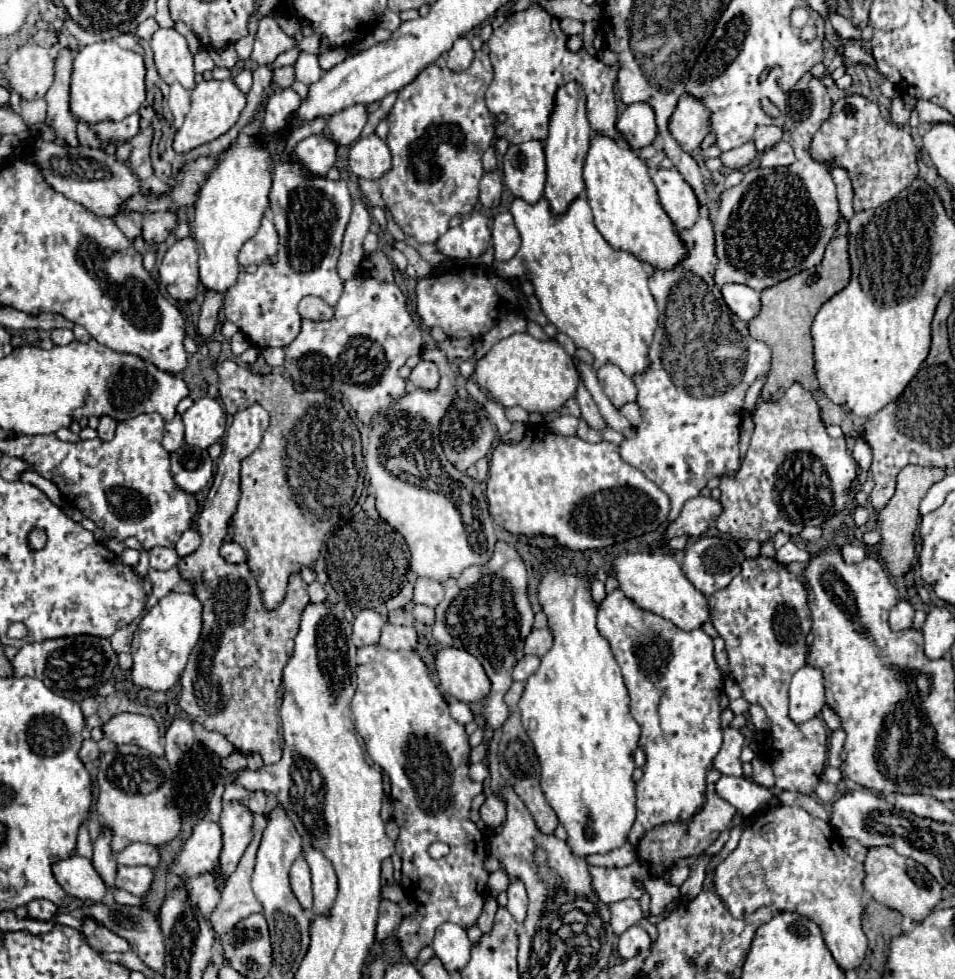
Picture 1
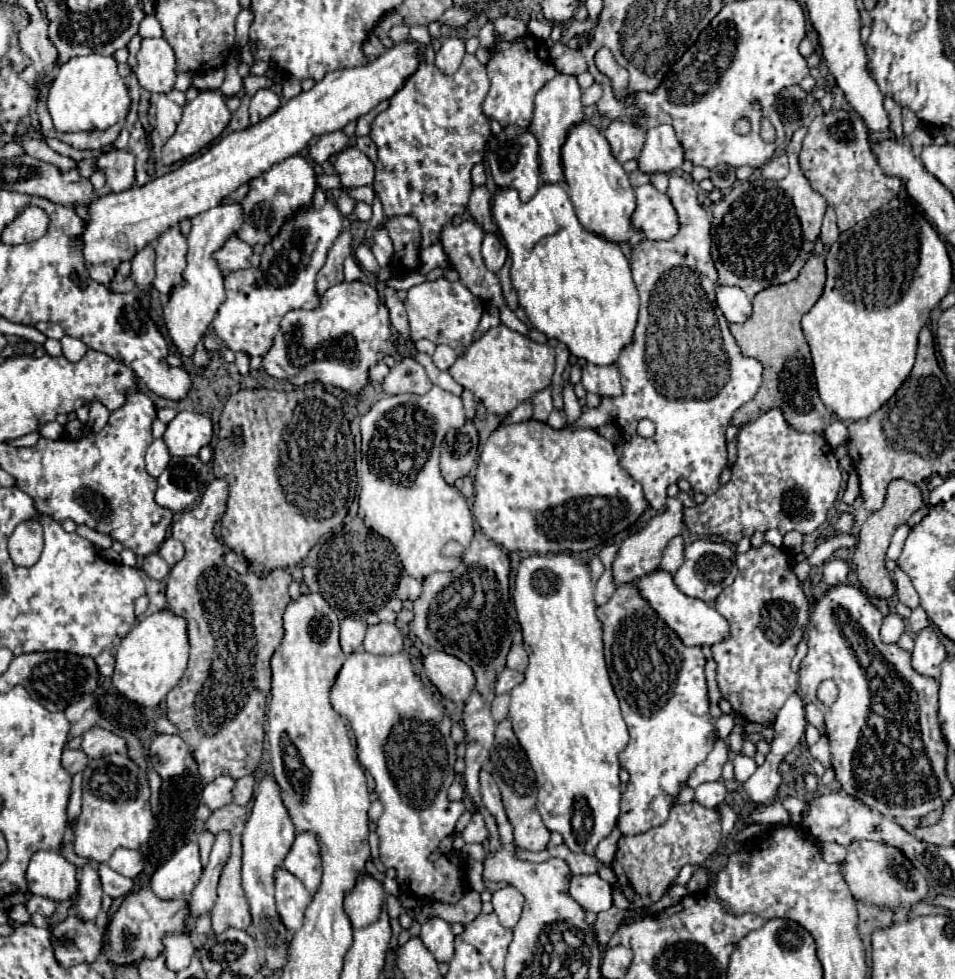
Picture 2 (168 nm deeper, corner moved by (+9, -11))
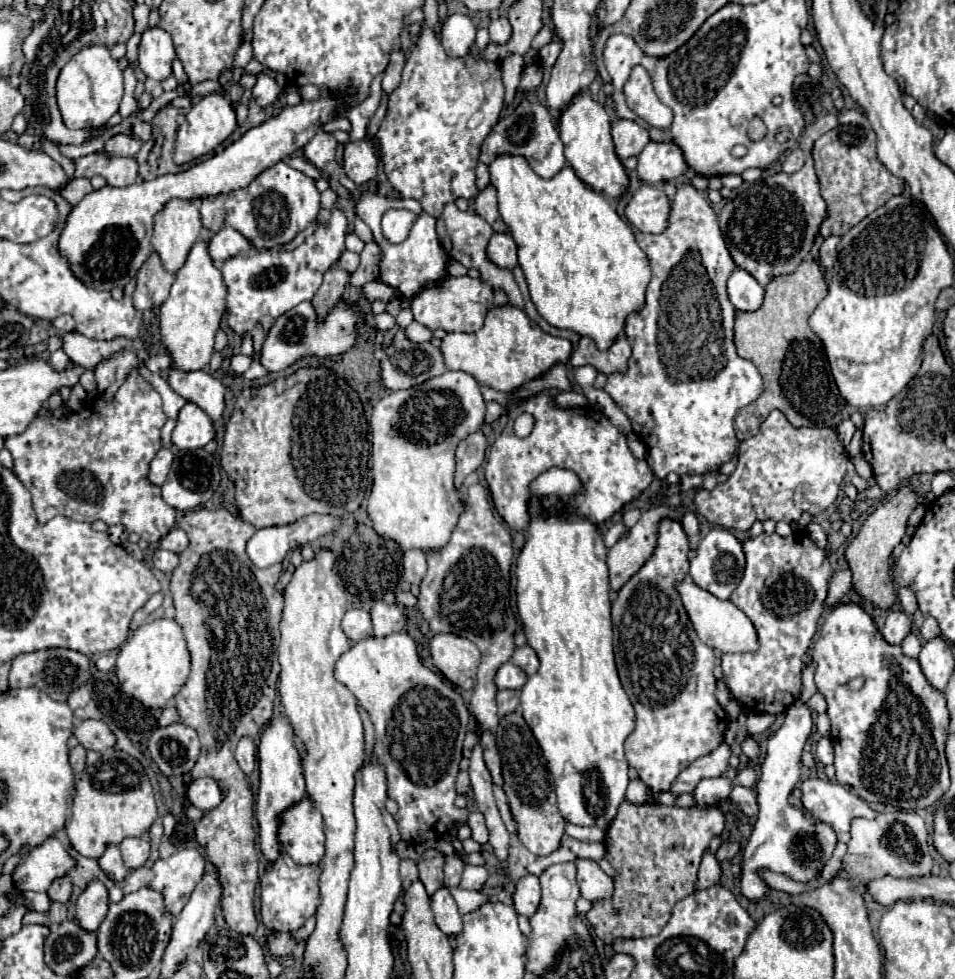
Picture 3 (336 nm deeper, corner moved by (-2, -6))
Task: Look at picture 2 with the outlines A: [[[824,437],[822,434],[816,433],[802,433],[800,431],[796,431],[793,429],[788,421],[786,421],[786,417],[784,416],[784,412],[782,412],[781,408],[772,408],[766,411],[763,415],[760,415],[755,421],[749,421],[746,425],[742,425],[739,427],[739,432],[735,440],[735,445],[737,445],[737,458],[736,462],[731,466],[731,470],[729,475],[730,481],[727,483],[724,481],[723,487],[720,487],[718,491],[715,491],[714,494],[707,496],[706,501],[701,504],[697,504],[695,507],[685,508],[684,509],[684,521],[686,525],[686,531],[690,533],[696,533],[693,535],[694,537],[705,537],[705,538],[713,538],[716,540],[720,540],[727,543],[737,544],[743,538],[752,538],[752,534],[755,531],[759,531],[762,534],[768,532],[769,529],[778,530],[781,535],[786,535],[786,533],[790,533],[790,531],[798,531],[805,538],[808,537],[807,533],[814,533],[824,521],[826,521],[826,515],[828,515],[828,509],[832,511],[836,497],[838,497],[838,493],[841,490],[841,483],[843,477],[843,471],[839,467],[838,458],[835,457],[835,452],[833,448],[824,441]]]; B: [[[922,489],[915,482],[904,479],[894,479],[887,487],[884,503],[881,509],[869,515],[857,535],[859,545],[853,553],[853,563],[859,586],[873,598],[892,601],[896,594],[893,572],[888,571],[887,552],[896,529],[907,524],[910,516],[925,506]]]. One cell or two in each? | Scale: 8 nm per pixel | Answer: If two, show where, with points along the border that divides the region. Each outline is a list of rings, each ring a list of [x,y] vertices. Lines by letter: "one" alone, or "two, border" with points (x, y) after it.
A: one
B: one

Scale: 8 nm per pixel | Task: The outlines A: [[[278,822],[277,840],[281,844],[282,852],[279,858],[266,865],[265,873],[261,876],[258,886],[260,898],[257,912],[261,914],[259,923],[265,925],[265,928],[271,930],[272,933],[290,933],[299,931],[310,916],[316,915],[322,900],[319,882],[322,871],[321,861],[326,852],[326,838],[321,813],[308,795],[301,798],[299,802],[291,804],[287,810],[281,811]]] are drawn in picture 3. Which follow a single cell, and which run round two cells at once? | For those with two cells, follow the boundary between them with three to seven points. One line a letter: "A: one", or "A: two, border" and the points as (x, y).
A: two, border (282, 851), (297, 863), (317, 863), (320, 865)

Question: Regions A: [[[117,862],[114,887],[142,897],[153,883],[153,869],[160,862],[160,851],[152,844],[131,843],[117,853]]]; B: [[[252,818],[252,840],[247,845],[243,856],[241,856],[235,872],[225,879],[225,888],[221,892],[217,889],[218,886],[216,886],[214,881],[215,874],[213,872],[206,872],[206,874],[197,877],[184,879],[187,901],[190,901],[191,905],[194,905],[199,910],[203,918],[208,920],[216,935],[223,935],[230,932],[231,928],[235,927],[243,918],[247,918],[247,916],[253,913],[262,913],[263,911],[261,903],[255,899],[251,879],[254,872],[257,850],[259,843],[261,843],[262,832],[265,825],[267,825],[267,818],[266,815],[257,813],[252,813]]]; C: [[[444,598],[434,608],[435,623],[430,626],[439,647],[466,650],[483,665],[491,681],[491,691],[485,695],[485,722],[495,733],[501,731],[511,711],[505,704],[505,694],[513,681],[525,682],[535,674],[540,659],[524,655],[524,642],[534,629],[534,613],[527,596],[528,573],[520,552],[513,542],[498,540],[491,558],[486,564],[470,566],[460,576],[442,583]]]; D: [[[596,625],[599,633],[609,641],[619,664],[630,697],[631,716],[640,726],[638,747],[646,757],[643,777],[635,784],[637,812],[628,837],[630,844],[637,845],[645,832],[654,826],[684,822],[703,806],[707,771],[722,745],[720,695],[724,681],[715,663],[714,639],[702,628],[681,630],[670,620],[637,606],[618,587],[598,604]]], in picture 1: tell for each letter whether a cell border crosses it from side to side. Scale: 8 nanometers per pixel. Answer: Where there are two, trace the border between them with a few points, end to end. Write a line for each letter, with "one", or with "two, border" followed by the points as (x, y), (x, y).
A: two, border (118, 865), (131, 866), (143, 864), (152, 869)
B: two, border (220, 892), (220, 897), (208, 919)
C: two, border (524, 655), (512, 667), (511, 676), (513, 680)
D: one

